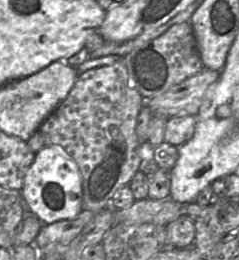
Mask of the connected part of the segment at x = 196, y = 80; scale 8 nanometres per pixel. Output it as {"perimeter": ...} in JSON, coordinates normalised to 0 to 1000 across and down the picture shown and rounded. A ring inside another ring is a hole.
{"perimeter":[[[849,262],[833,281],[720,331],[682,362],[603,381],[603,404],[632,419],[636,442],[678,438],[699,454],[820,446],[870,335],[912,304],[916,288],[921,273]]]}

